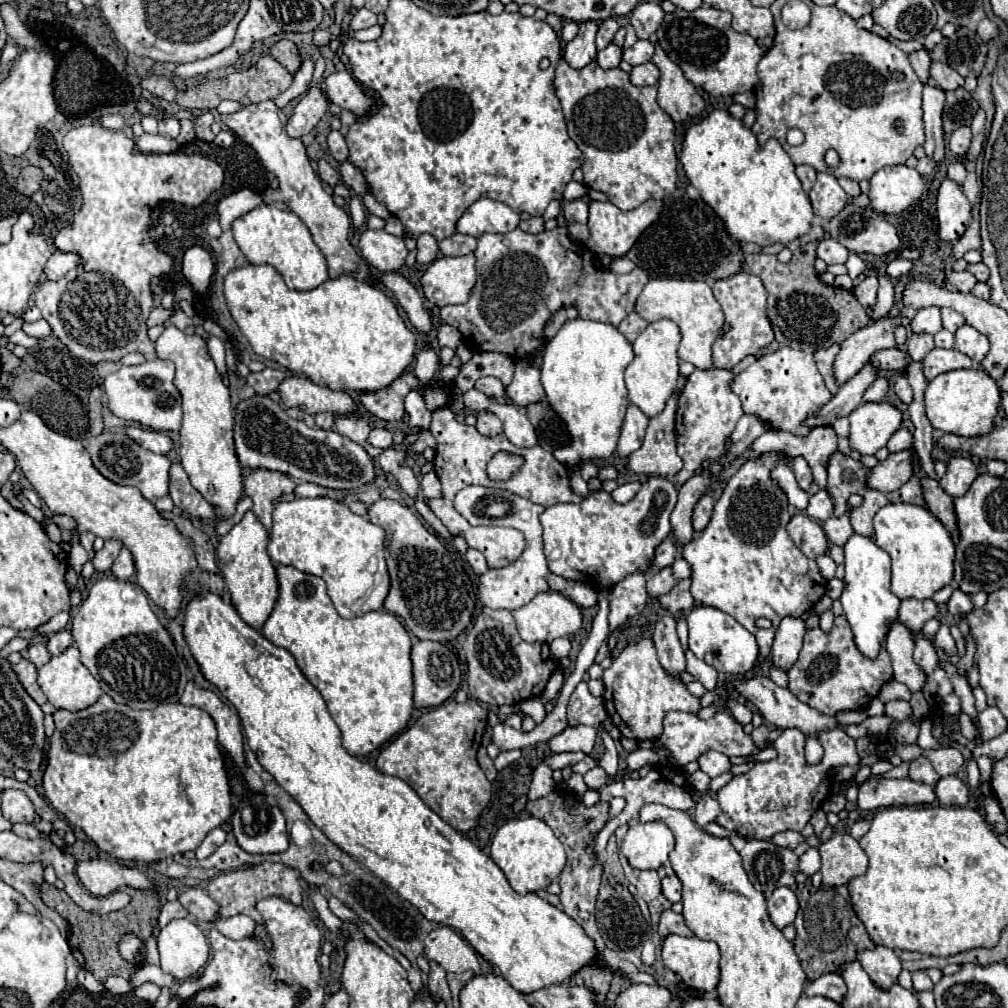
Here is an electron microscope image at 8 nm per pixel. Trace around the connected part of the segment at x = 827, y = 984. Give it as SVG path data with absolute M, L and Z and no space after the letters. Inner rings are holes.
M830 972L830 974L822 974L820 978L808 982L804 994L806 996L826 996L830 1000L840 1002L842 996L846 994L846 984L838 974Z

